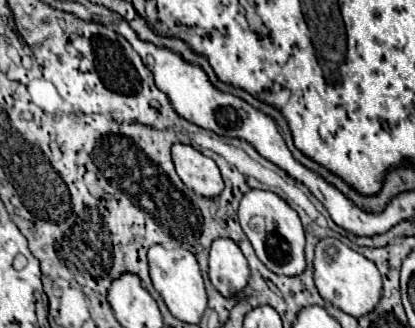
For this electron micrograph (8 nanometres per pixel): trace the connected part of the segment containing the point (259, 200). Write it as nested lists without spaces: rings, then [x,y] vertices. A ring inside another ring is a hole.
[[[251,189],[247,195],[243,195],[241,203],[239,203],[239,223],[247,235],[247,239],[251,241],[257,257],[261,259],[261,263],[277,273],[277,275],[285,275],[285,277],[297,277],[305,271],[305,233],[299,221],[299,215],[275,193],[271,191],[259,191],[259,189]],[[259,215],[263,219],[263,227],[251,227],[251,217]]]

